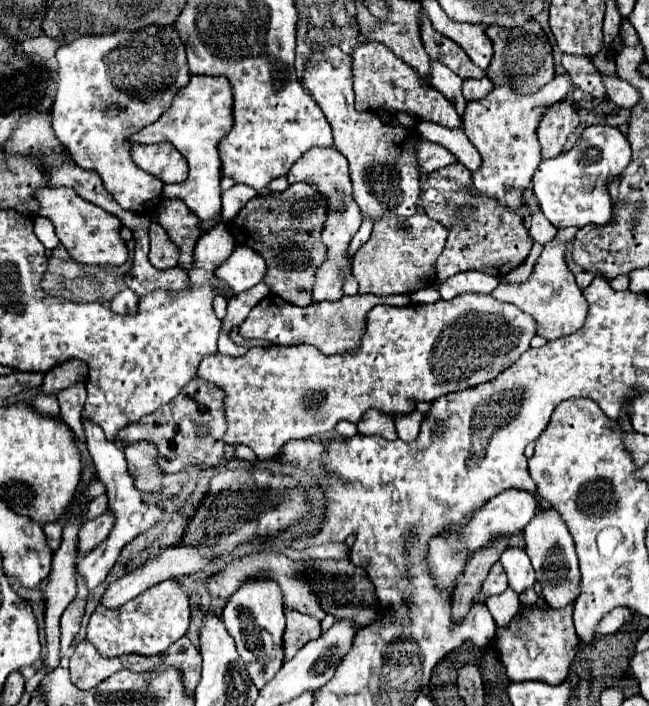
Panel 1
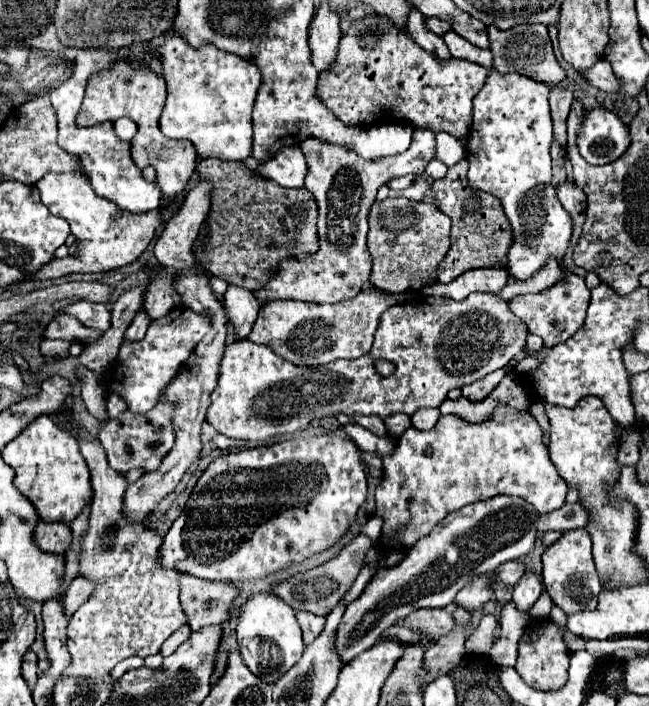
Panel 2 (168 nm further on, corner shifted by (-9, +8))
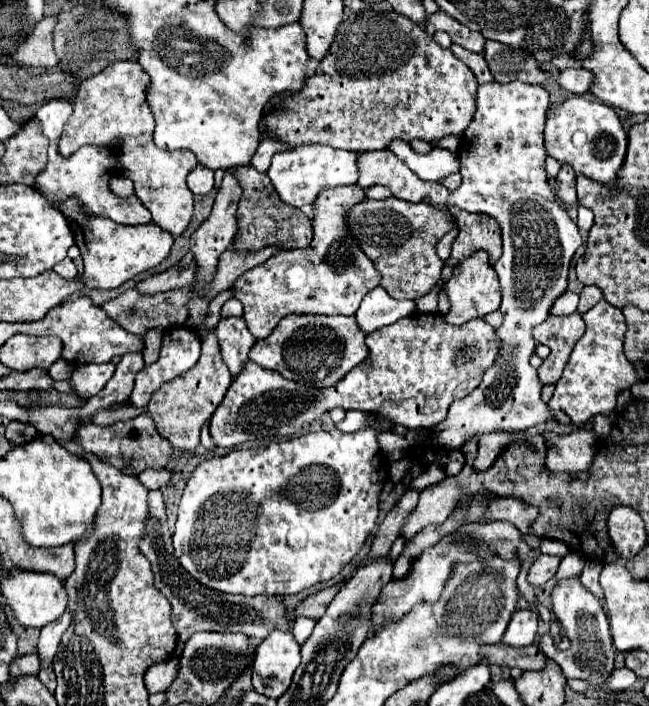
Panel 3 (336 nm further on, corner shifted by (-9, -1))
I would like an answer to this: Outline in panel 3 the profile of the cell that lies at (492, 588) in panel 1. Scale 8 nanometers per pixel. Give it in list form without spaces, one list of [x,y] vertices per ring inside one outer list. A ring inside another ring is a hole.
[[[540,555],[530,571],[528,571],[528,583],[532,587],[542,587],[546,581],[550,581],[556,575],[556,569],[560,565],[560,557],[552,557],[552,555]]]

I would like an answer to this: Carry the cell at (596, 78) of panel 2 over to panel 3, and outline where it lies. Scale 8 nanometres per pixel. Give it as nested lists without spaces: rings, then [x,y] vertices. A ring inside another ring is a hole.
[[[572,67],[572,69],[562,69],[558,83],[562,89],[574,95],[586,95],[590,93],[590,85],[594,81],[594,73],[582,67]]]

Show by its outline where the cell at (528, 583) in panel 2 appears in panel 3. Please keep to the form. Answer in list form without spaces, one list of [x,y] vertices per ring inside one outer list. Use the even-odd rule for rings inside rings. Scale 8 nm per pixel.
[[[518,609],[508,623],[502,643],[512,647],[532,645],[536,639],[536,627],[538,627],[538,615],[530,609]]]

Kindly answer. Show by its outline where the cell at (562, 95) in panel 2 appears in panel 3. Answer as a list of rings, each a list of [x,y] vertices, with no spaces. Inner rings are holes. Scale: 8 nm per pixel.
[[[562,165],[558,177],[554,179],[554,185],[556,185],[556,195],[558,199],[562,199],[562,203],[566,205],[572,205],[576,203],[576,173],[574,169],[570,169],[570,165]]]

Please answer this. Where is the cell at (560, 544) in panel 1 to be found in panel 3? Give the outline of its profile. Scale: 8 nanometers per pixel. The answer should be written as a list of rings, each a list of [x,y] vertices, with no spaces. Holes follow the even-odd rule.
[[[578,575],[556,581],[556,585],[552,587],[550,599],[552,599],[552,611],[556,619],[562,623],[566,635],[570,637],[572,647],[568,651],[556,651],[554,655],[548,655],[548,657],[562,667],[562,673],[566,677],[586,679],[590,685],[594,687],[598,685],[596,689],[600,689],[602,681],[614,669],[614,655],[616,655],[616,649],[610,639],[610,631],[608,631],[608,619],[600,601],[582,585]]]

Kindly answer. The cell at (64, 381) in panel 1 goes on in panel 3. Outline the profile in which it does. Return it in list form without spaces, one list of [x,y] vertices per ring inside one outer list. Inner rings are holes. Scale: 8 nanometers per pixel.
[[[10,421],[6,427],[6,439],[10,445],[22,445],[32,441],[38,435],[38,431],[30,423],[20,423],[20,421]]]

